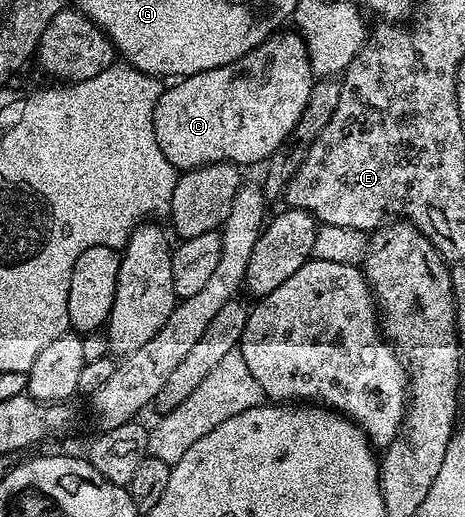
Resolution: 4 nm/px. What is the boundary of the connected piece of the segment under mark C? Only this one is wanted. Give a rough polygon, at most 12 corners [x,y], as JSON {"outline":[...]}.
{"outline":[[297,31],[160,94],[179,170],[266,162],[315,84]]}

